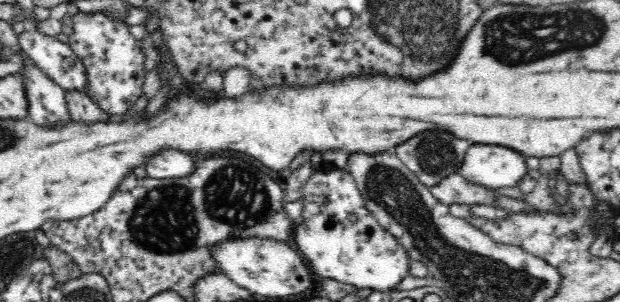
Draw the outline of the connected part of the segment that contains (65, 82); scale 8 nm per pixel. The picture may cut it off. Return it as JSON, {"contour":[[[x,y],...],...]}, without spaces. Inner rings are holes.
{"contour":[[[27,27],[18,35],[18,44],[28,59],[39,69],[43,70],[49,78],[53,78],[59,87],[67,90],[79,90],[86,94],[87,74],[84,63],[73,53],[72,47],[55,38],[55,36],[43,35],[39,30]]]}

